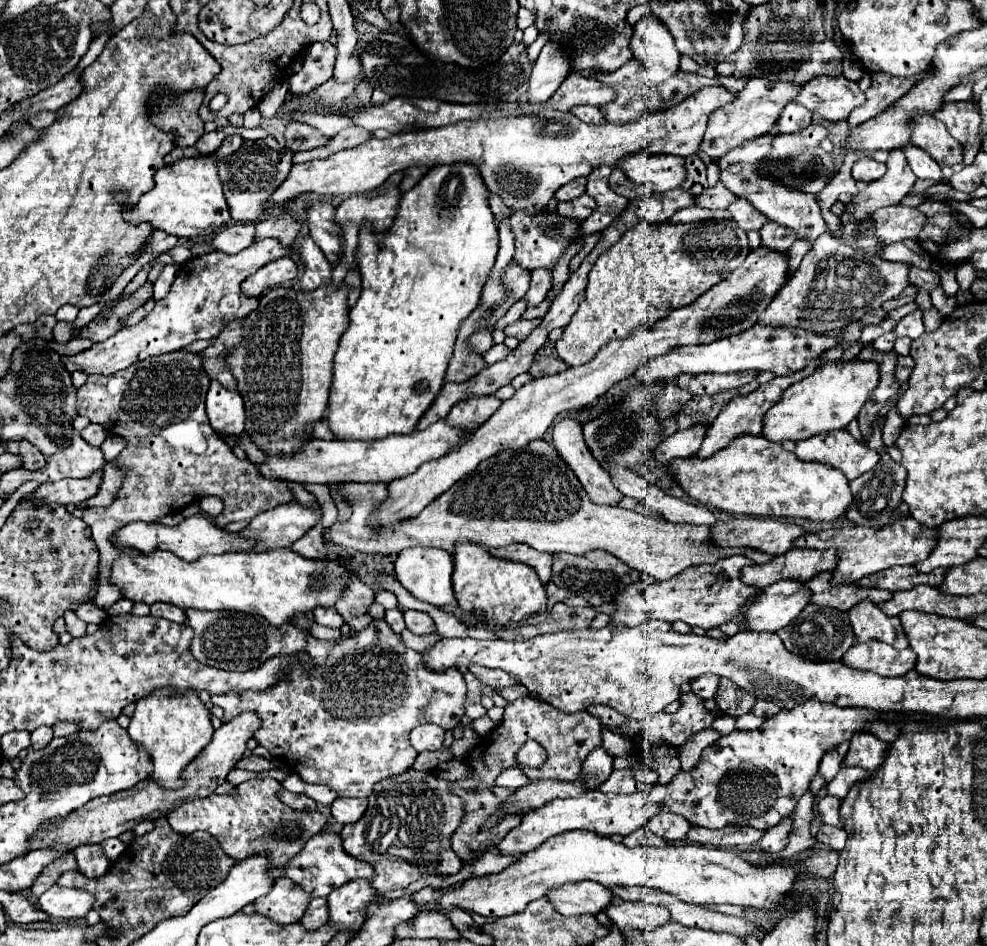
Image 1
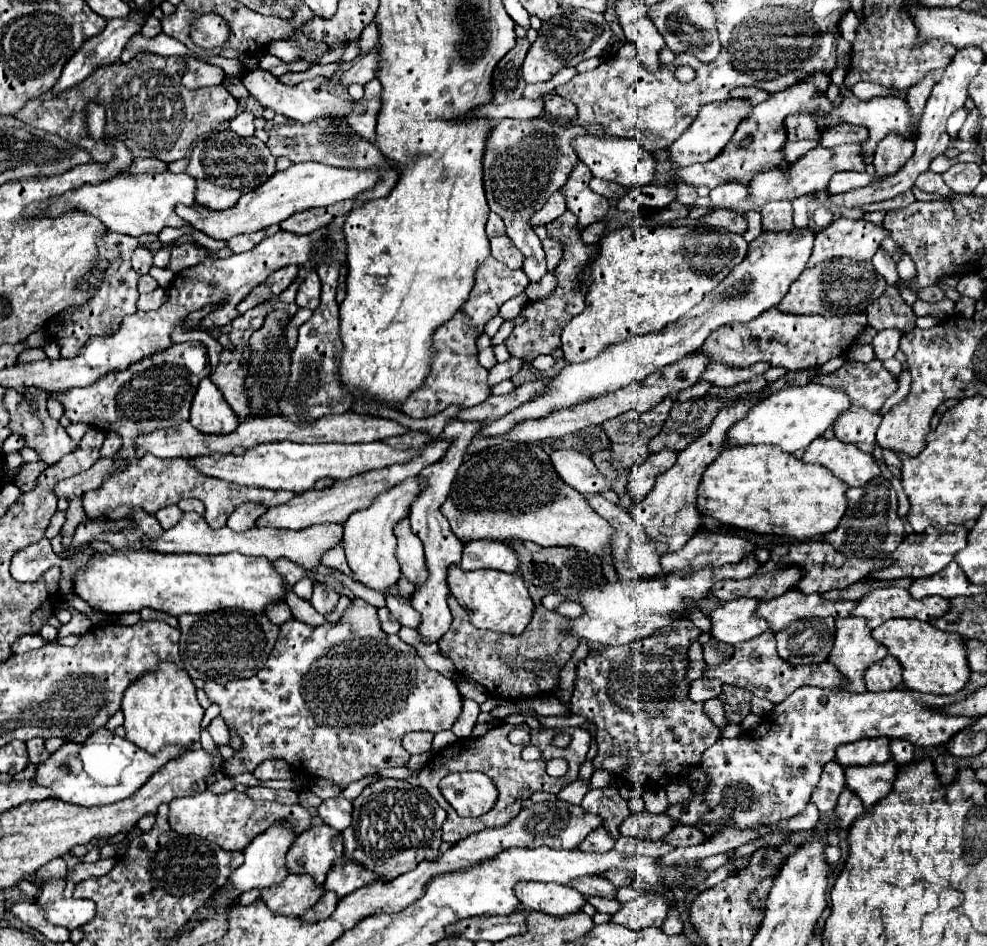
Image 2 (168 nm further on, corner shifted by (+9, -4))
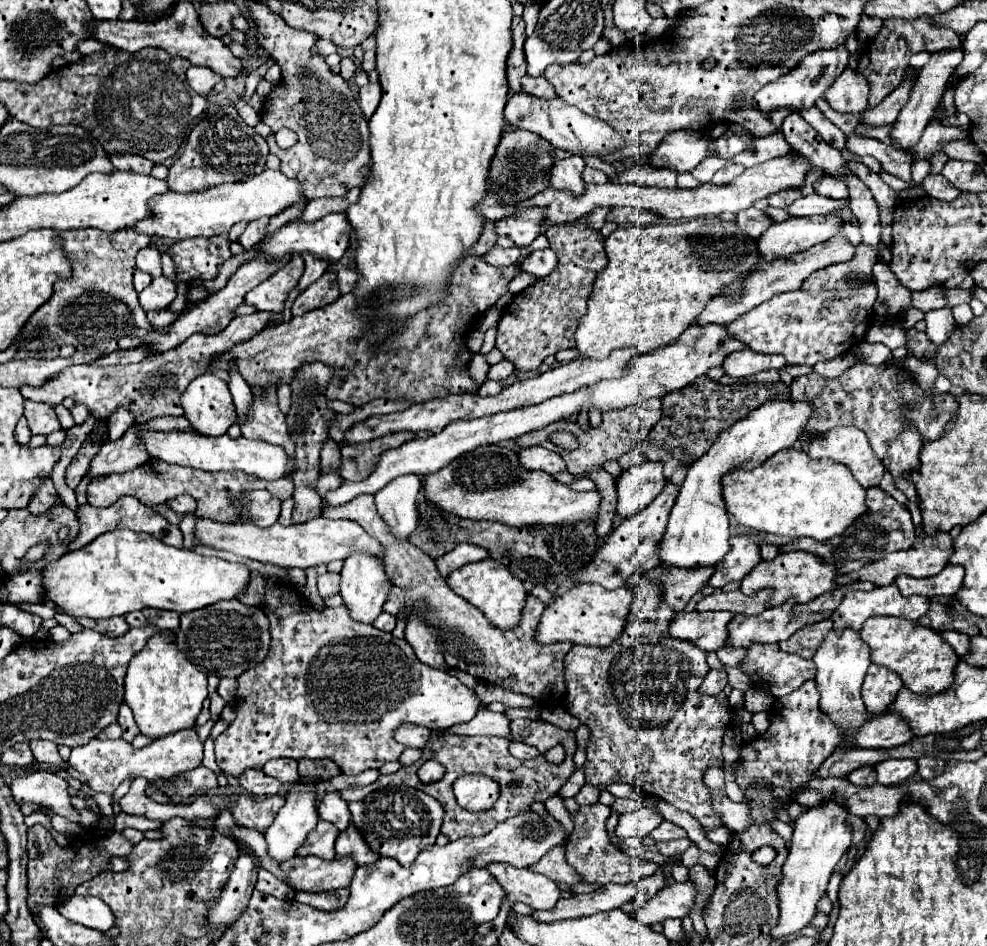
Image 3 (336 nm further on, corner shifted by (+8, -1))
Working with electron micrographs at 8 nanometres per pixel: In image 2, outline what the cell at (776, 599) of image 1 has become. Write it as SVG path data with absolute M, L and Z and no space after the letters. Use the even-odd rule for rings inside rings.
M736 599L714 609L710 613L710 637L728 645L736 645L768 631L768 625L754 617L756 607L756 599Z

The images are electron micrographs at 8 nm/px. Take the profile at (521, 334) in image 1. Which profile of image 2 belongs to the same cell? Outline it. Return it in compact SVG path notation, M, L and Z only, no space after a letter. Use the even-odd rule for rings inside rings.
M566 211L562 217L558 217L556 221L546 225L548 237L560 241L562 249L564 249L564 257L560 261L560 265L554 271L554 277L558 279L556 289L540 299L540 301L528 301L526 307L522 309L522 317L524 323L516 325L510 333L510 337L504 341L504 345L508 347L512 357L518 357L522 361L532 363L538 355L550 355L554 349L560 347L560 333L562 329L578 315L584 311L584 299L588 293L588 287L592 283L590 279L590 263L598 257L598 247L596 245L586 245L580 239L580 231L578 231L578 217L572 211Z

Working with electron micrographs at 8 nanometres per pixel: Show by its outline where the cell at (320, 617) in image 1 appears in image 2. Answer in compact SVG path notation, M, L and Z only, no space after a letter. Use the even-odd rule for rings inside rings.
M314 581L314 595L312 595L310 603L314 605L314 609L316 609L318 613L324 615L324 613L332 611L332 607L338 603L338 599L340 599L340 595L338 595L336 591L332 591L332 589L328 589L326 585Z

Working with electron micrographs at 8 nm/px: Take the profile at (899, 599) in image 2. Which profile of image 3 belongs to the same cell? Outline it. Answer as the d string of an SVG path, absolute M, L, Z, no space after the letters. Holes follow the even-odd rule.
M889 584L889 586L875 588L871 592L865 592L865 590L847 592L843 602L839 604L839 608L833 612L831 620L833 620L835 630L843 630L843 628L861 630L863 622L873 616L899 616L899 618L907 618L907 620L919 620L919 616L927 614L927 608L929 608L927 596L907 596L905 598L905 596L901 596L897 584Z

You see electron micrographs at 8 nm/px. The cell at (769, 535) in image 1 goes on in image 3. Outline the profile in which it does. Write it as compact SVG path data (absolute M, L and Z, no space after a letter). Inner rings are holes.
M657 566L649 570L651 580L663 580L663 600L671 604L675 612L683 612L691 596L701 590L707 580L713 576L713 566L709 568L675 568L675 566Z

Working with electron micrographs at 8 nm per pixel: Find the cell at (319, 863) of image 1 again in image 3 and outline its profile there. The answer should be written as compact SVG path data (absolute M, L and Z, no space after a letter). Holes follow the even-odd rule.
M319 820L317 828L307 836L303 848L299 848L297 856L317 856L323 860L333 860L335 858L335 840L339 836L339 830L335 824Z

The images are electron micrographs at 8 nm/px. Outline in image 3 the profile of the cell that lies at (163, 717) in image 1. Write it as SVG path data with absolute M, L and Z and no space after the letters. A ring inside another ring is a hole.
M155 634L155 638L147 642L143 652L139 652L129 664L125 676L125 702L133 710L141 734L149 740L193 728L205 698L207 676L199 672L187 658L183 658L183 654L167 634Z

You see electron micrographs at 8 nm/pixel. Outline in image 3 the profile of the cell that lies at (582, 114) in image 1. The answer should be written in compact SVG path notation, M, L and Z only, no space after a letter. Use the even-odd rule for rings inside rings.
M525 76L523 78L523 90L535 98L543 98L543 100L553 100L557 98L557 92L555 88L543 78L543 76L537 76L537 78L531 78L531 76Z

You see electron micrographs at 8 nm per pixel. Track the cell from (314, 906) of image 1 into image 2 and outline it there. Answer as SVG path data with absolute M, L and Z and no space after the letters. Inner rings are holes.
M326 891L326 893L320 897L320 901L302 915L302 919L308 921L308 923L324 921L324 919L328 919L328 917L334 913L336 903L338 903L338 897L336 897L336 895L330 895L330 891Z

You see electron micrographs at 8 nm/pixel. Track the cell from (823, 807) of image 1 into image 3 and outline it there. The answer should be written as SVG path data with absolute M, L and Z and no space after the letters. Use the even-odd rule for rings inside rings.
M863 766L855 772L851 772L851 776L847 776L847 780L855 786L871 786L875 782L875 772L873 766Z

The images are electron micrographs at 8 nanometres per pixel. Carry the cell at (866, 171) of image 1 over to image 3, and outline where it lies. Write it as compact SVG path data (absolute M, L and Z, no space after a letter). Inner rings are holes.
M823 174L819 180L815 180L813 188L817 194L829 198L845 198L849 194L849 186L845 184L845 180L831 174Z

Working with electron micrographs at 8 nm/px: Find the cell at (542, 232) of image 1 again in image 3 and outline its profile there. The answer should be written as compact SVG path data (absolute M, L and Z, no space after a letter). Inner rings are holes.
M495 246L485 254L485 260L491 266L511 266L511 264L517 264L519 258L521 258L521 250L517 246L513 246L513 248Z

